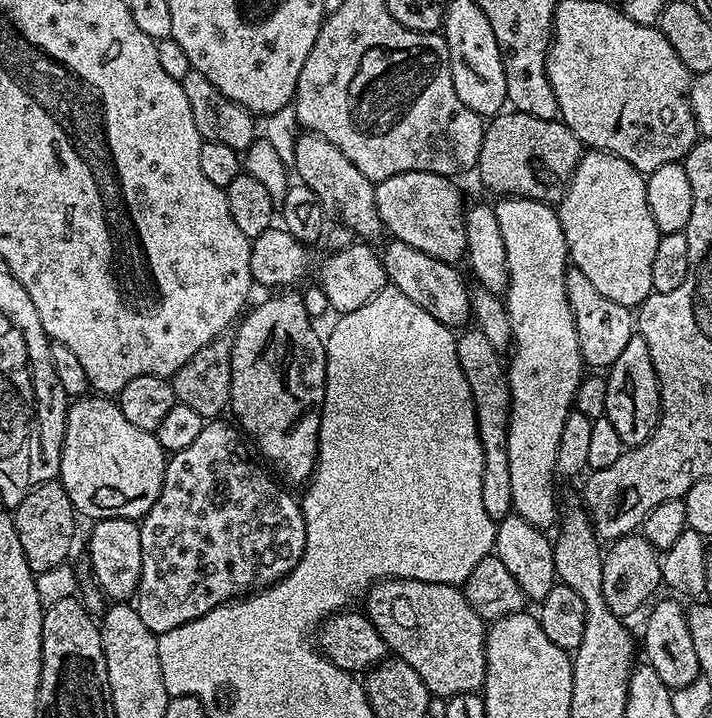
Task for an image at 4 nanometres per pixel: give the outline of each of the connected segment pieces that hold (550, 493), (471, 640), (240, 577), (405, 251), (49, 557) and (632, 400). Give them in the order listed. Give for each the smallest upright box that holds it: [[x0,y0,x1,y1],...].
[[495,196,586,530],[367,580,486,698],[136,418,306,634],[382,238,472,330],[12,479,76,573],[604,334,660,446]]

